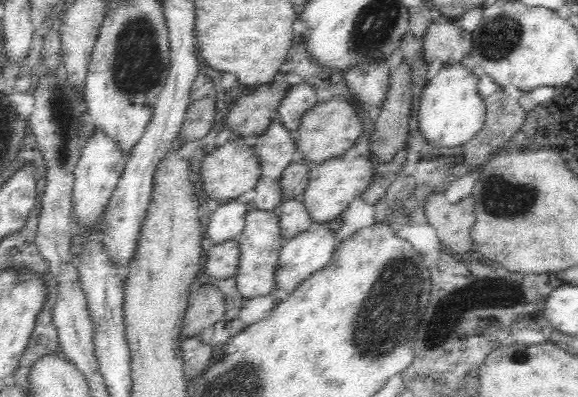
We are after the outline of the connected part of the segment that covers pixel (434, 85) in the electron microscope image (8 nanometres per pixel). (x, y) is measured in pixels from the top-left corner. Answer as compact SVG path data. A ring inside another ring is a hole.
M460 62L454 65L445 65L438 71L433 80L421 93L418 107L417 124L422 132L422 138L430 146L460 147L469 142L484 125L484 102L476 91L478 78L471 74Z

